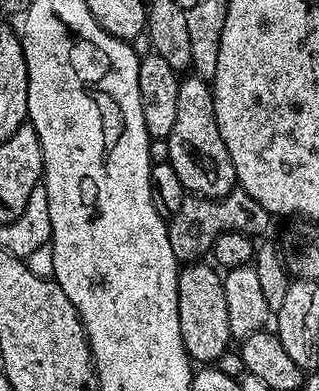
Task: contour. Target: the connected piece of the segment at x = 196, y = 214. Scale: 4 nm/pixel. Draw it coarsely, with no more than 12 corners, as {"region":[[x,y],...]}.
{"region":[[241,189],[187,197],[168,219],[183,264],[209,256],[220,233],[262,237],[272,216]]}

